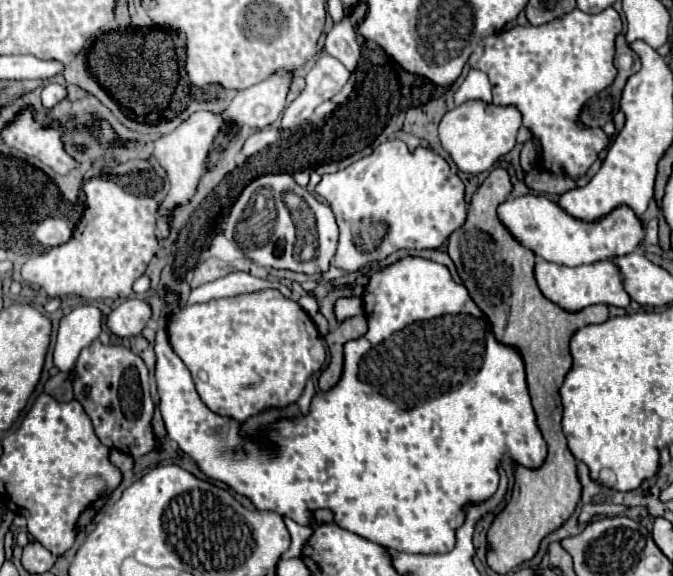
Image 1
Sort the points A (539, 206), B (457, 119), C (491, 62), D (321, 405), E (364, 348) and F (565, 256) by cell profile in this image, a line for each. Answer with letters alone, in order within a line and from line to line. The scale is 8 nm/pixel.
A F
B
C
D E

